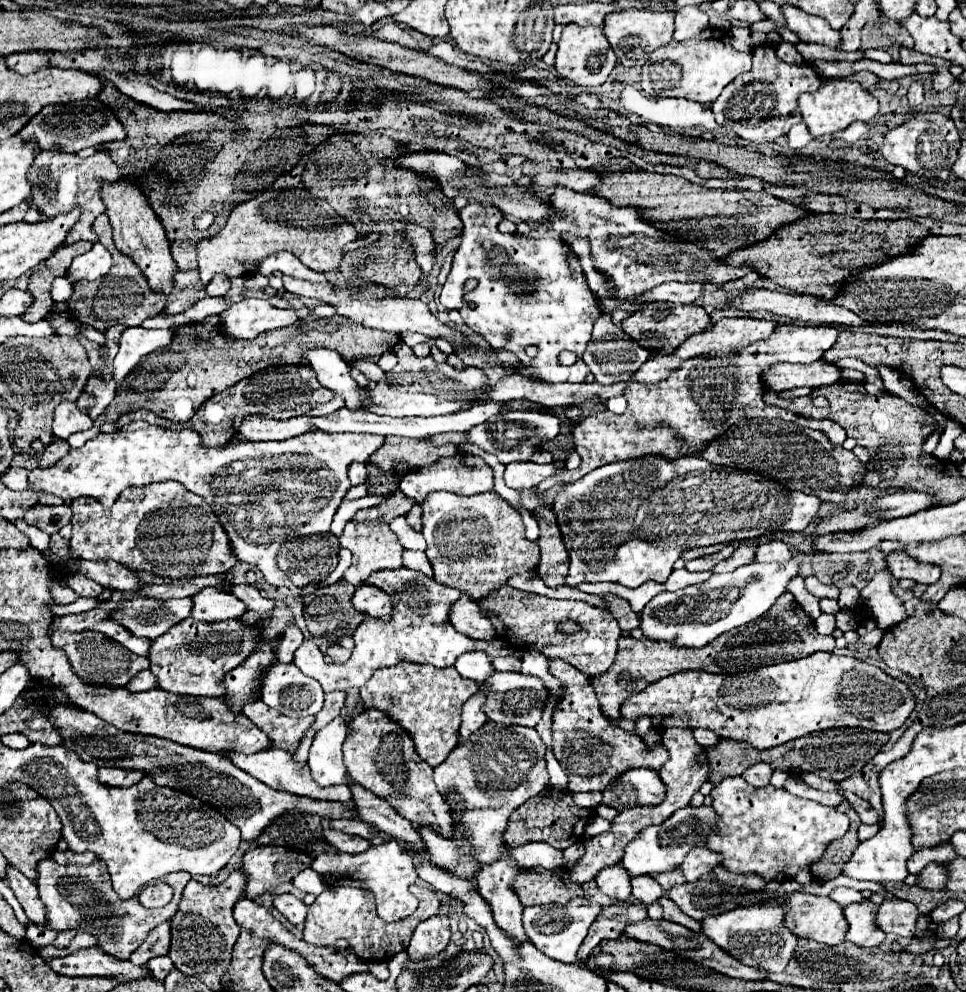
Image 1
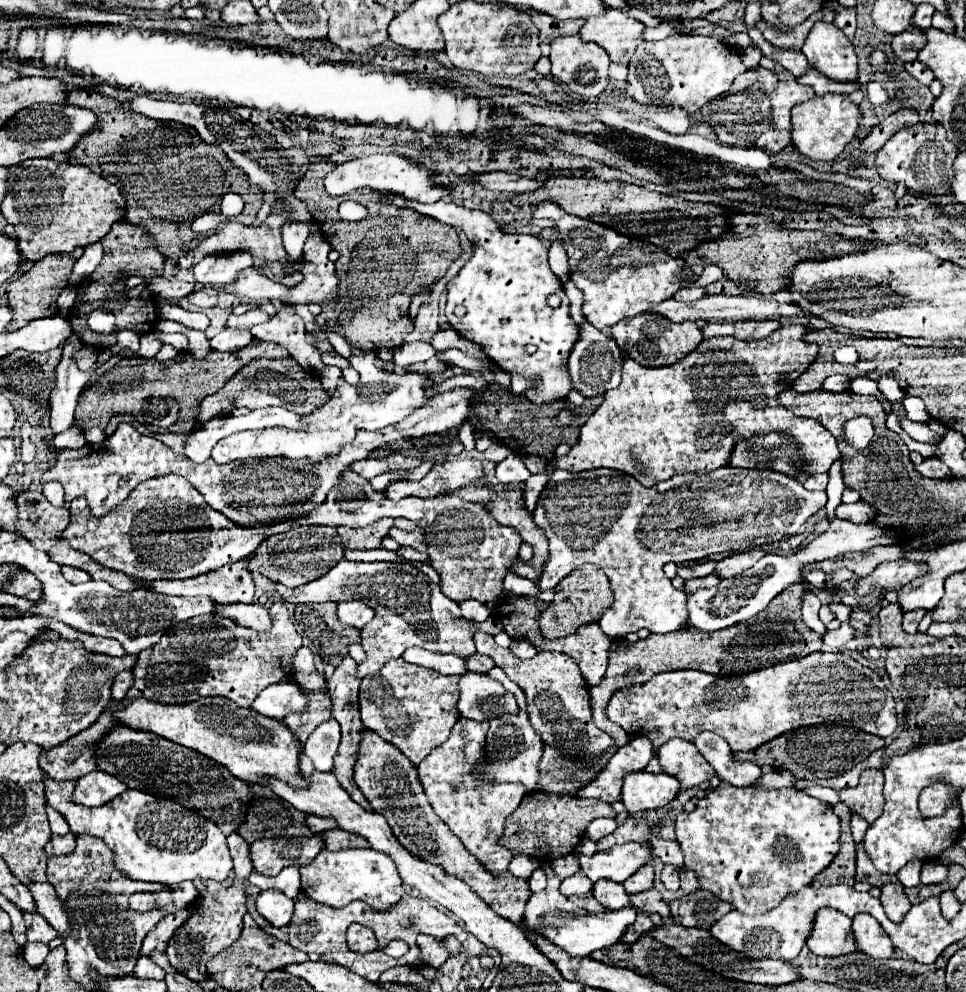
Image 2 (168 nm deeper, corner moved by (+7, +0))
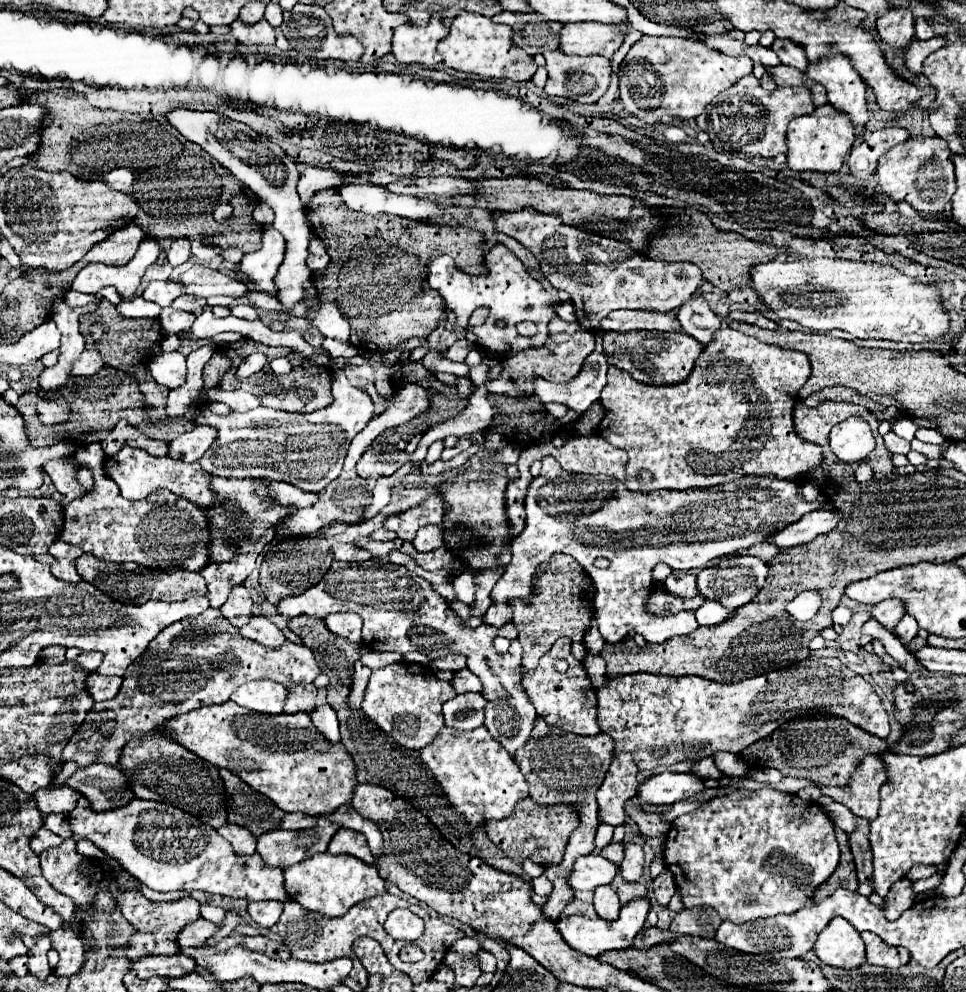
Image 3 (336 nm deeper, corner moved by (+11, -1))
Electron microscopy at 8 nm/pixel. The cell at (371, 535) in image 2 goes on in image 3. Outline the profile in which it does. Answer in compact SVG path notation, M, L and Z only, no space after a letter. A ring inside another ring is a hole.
M336 543L334 547L332 547L332 551L334 551L334 559L336 561L368 561L368 559L372 559L372 555L368 553L368 551L364 551L364 549L360 549L360 547L356 547L356 545L352 545L352 543Z

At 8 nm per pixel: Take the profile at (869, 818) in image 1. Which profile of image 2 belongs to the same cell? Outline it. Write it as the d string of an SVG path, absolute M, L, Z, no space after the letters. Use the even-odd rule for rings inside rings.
M866 768L860 774L860 782L852 790L840 790L840 800L856 814L860 814L866 822L874 822L880 818L884 808L884 796L882 796L882 784L884 776L880 768Z

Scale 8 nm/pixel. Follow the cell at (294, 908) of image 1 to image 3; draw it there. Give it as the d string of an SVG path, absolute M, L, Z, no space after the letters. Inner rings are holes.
M250 901L248 913L260 927L270 929L278 923L282 915L282 903L280 901Z

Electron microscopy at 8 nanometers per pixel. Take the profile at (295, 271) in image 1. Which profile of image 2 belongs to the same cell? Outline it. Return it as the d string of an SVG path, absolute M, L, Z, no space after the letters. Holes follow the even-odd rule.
M234 252L224 256L206 256L194 266L194 280L202 286L224 286L236 278L244 268L252 266L252 256L246 252Z

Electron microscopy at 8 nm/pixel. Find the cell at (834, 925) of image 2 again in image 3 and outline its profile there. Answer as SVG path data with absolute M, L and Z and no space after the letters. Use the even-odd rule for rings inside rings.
M834 917L828 923L828 927L818 935L812 951L824 965L832 967L852 969L866 963L864 941L844 917Z

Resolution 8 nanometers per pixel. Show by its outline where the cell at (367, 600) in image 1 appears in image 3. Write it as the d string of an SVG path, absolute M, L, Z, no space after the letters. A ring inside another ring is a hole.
M332 613L324 619L328 629L336 635L346 637L348 641L362 641L360 629L362 629L362 617L358 613Z

